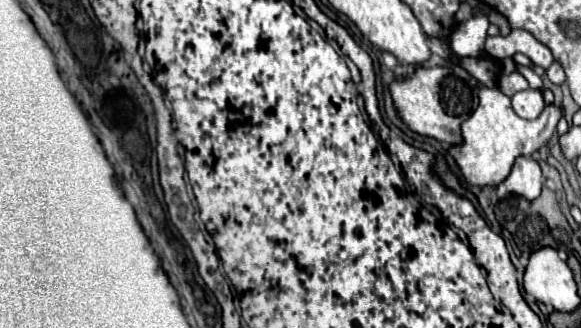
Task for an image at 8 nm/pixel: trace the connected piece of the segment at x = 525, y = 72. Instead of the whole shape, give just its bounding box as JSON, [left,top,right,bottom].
[518,66,543,89]

